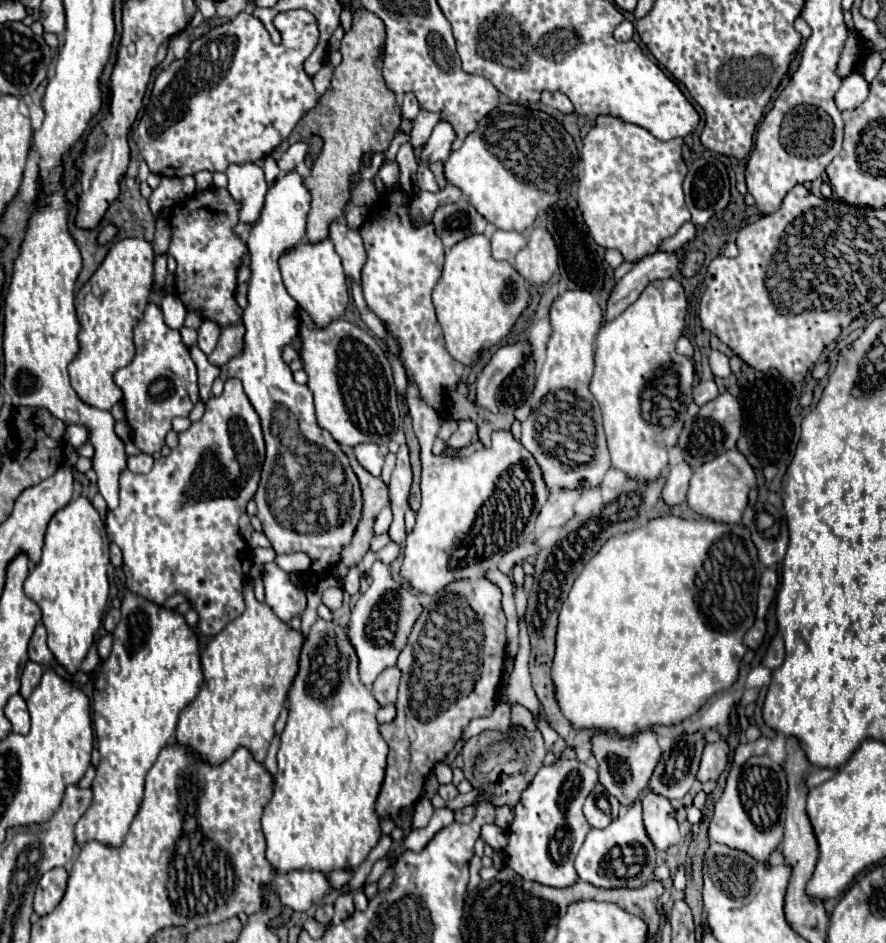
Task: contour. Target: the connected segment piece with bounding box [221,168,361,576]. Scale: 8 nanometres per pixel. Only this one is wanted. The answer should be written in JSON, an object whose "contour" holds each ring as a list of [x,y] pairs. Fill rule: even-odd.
{"contour":[[[297,168],[285,172],[267,190],[265,206],[247,240],[251,280],[247,294],[249,306],[243,312],[243,350],[221,368],[221,380],[239,378],[247,398],[261,418],[267,456],[255,502],[263,534],[271,540],[277,554],[309,554],[313,560],[311,572],[323,576],[335,560],[339,560],[341,548],[351,542],[361,516],[361,488],[343,448],[317,424],[311,390],[293,380],[289,366],[281,358],[283,346],[293,342],[299,334],[299,316],[297,302],[287,294],[281,282],[277,260],[289,246],[303,240],[309,202],[309,190],[297,174]],[[277,410],[287,412],[287,418],[279,424],[275,424]]]}

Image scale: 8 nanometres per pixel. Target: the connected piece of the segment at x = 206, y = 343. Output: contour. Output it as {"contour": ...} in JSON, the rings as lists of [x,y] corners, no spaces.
{"contour":[[[203,320],[201,328],[199,328],[197,332],[199,332],[197,346],[199,346],[207,356],[209,356],[209,354],[213,352],[215,344],[217,344],[217,338],[219,338],[221,328],[219,328],[219,324],[217,324],[217,322],[213,322],[213,320]]]}

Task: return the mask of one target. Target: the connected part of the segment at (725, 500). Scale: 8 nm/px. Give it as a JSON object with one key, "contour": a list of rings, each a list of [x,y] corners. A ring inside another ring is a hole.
{"contour":[[[733,448],[695,470],[687,492],[687,502],[695,512],[699,512],[705,518],[719,522],[739,522],[747,508],[749,492],[755,486],[757,486],[757,476],[751,464],[737,448]]]}

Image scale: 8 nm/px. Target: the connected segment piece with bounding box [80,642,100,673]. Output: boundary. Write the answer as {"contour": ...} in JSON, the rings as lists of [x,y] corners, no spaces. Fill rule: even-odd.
{"contour":[[[94,642],[89,649],[88,655],[81,664],[80,670],[85,673],[93,672],[100,664],[100,658],[97,653],[97,646]]]}

